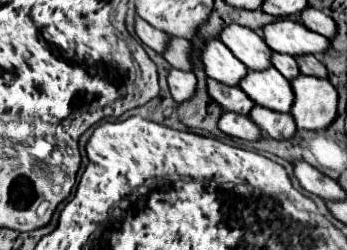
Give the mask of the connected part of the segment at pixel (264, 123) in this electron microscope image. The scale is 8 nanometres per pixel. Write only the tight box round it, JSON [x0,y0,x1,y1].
[249,107,297,139]

